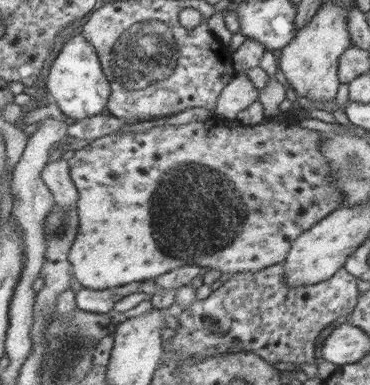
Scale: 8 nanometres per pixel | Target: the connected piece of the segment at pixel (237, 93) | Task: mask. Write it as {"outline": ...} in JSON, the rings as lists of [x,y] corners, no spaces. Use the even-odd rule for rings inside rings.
{"outline":[[[238,73],[222,92],[214,110],[215,115],[224,120],[236,121],[242,112],[259,100],[259,96],[260,90],[254,86],[252,80],[246,74]]]}

